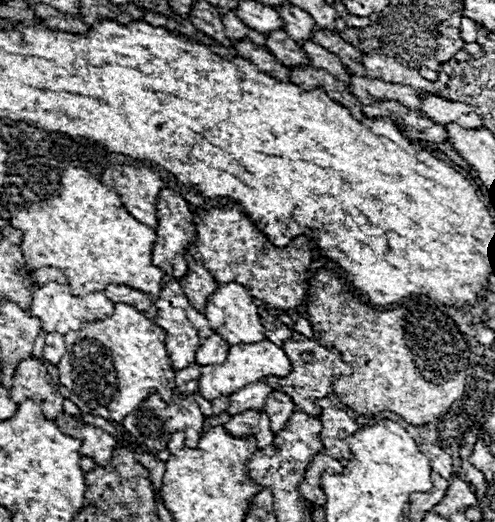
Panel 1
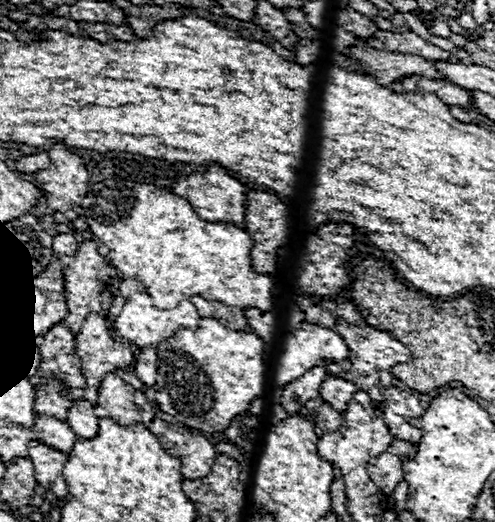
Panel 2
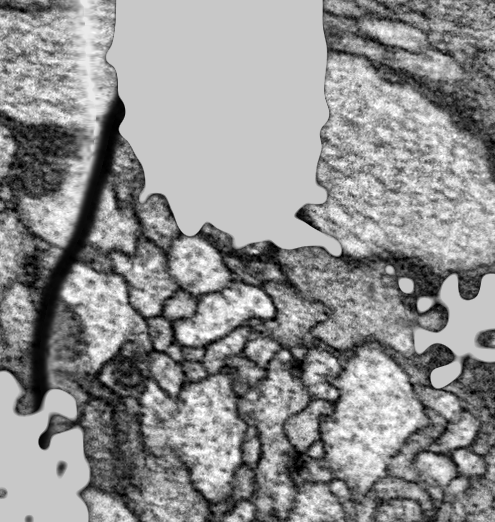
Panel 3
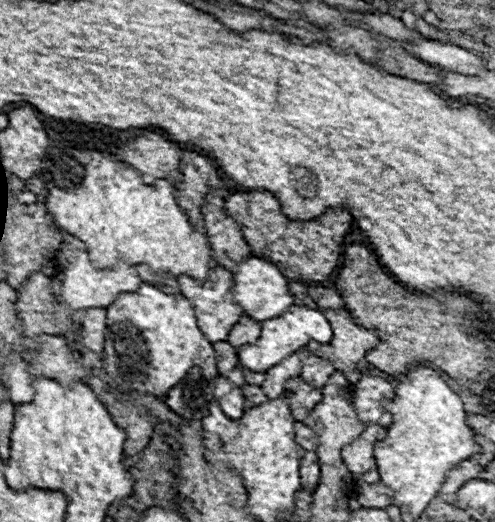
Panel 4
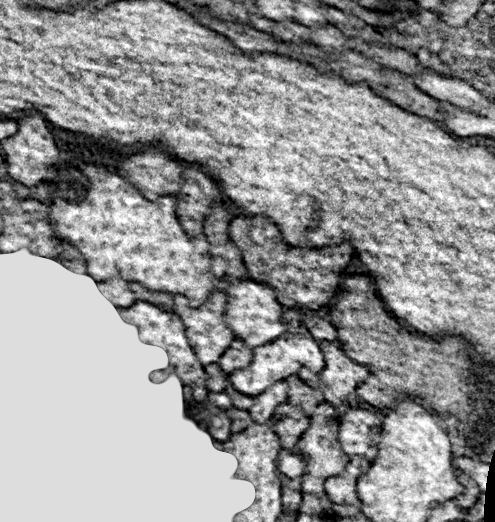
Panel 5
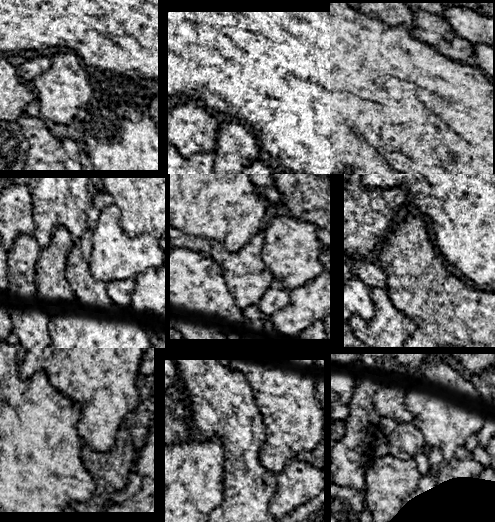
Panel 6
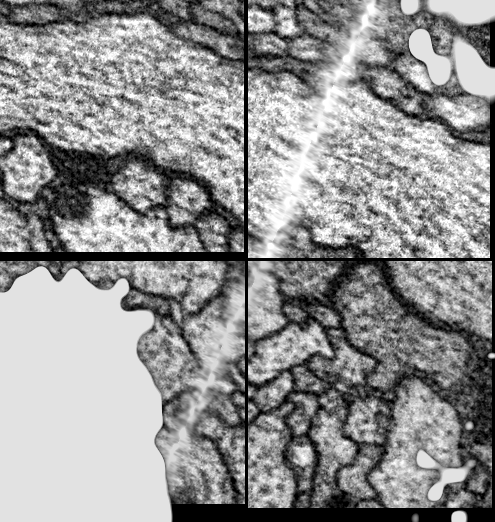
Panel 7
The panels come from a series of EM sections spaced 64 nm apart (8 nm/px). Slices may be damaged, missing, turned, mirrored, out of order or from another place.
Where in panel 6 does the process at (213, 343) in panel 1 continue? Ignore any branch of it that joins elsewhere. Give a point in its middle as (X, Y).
(277, 298)

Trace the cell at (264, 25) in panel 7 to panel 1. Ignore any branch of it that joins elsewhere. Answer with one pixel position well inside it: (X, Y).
(264, 19)

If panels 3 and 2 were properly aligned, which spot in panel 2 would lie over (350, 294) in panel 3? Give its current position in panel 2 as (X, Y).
(433, 335)

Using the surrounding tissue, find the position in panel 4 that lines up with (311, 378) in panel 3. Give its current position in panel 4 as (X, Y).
(365, 403)

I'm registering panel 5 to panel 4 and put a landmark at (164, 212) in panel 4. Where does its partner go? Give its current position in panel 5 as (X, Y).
(166, 230)

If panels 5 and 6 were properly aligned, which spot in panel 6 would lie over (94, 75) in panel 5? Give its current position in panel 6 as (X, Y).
(127, 9)

